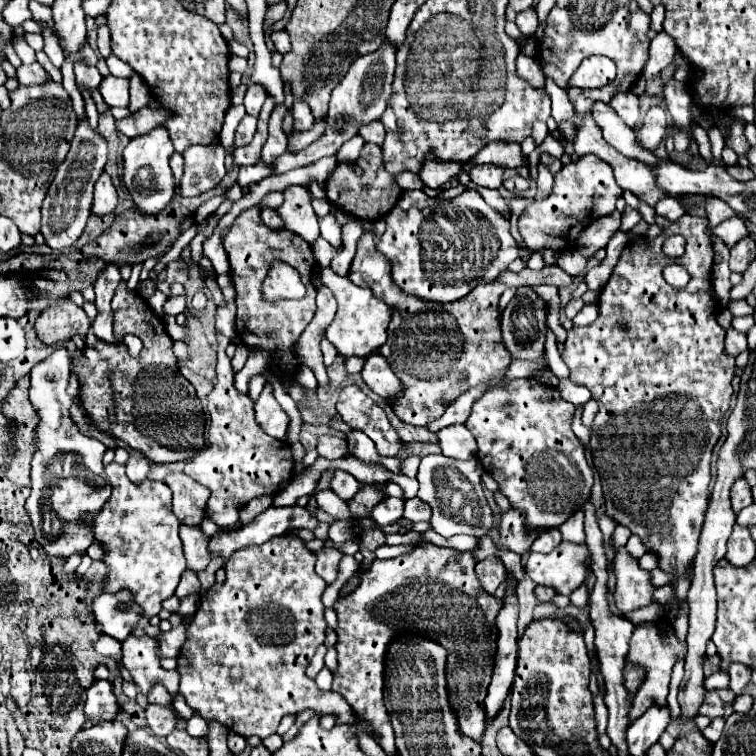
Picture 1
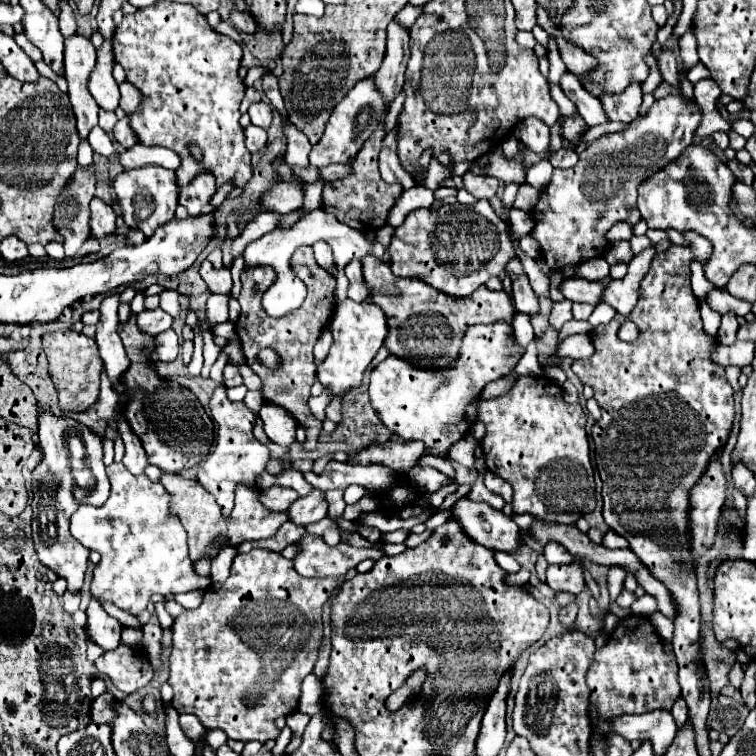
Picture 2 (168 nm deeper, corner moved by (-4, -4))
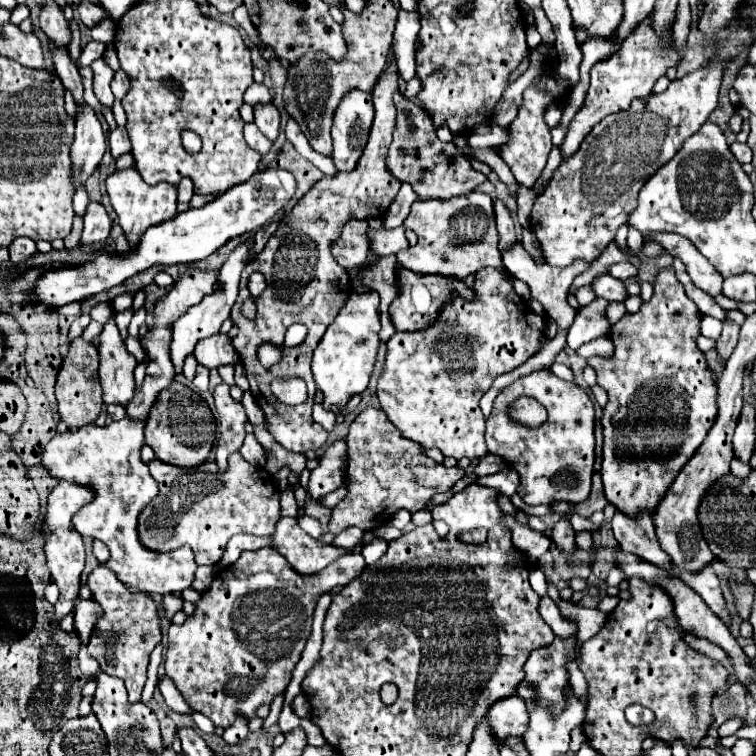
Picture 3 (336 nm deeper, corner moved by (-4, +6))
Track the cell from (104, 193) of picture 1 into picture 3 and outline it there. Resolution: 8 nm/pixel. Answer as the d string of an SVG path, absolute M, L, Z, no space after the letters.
M91 201L87 205L87 213L85 213L85 227L83 227L81 243L83 245L103 243L103 241L107 241L109 231L111 231L111 219L107 217L103 205Z

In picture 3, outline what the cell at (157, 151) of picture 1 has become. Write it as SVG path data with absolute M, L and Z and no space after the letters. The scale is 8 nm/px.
M125 169L125 171L115 171L109 179L107 179L107 193L111 197L111 205L117 213L117 223L121 225L129 247L137 247L143 233L153 227L159 225L167 219L173 219L177 215L177 191L171 185L159 183L155 187L145 185L145 181L141 181L141 175L135 169Z

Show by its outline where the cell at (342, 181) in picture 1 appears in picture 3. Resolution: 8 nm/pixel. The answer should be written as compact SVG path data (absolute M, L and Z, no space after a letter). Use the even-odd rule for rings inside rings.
M393 65L375 85L371 97L375 105L375 121L369 135L369 145L365 147L365 153L361 155L361 161L357 163L357 169L353 173L337 173L333 177L323 177L299 203L293 207L293 211L283 219L283 223L277 227L275 233L285 233L285 247L277 247L275 241L275 283L273 279L267 281L265 291L255 297L257 303L257 319L245 321L241 315L241 305L249 297L249 277L257 271L257 265L251 263L251 269L245 269L241 275L239 285L239 297L231 309L231 321L239 327L237 337L233 339L233 347L239 353L239 359L245 367L245 375L251 385L251 393L259 407L263 409L267 431L275 437L277 443L281 443L285 449L293 453L307 453L317 451L327 441L327 431L317 425L311 419L311 407L313 407L313 395L315 385L311 377L311 357L313 349L317 347L319 339L323 337L325 329L333 323L341 307L351 295L351 277L347 269L337 265L331 255L331 245L339 239L341 229L351 219L367 219L367 217L383 217L393 199L399 193L401 183L385 169L385 153L393 135L395 125L395 109L393 109L393 93L397 89L397 65ZM293 323L305 323L309 327L309 335L303 345L289 349L283 345L283 335L289 325ZM263 343L277 345L281 349L281 361L273 365L275 369L265 369L261 361L257 359L257 349ZM287 377L299 377L307 383L307 401L289 407L283 405L273 393L271 393L271 381L273 379L287 379Z

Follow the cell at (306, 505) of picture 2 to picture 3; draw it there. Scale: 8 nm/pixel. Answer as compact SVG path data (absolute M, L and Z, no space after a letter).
M337 439L323 451L319 465L311 471L311 479L309 479L309 493L315 501L321 501L327 493L343 485L345 461L347 461L345 439Z

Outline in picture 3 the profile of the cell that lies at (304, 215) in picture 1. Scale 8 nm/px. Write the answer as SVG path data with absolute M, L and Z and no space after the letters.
M349 221L343 229L343 237L337 245L333 245L333 257L345 269L353 269L363 263L369 253L369 237L367 237L367 221Z

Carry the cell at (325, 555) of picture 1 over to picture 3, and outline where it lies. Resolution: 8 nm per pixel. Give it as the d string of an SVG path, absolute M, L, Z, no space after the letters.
M283 517L275 525L275 533L271 535L273 549L287 559L293 571L301 575L313 575L333 563L337 557L345 555L343 549L325 545L321 541L311 539L299 525L297 519Z

